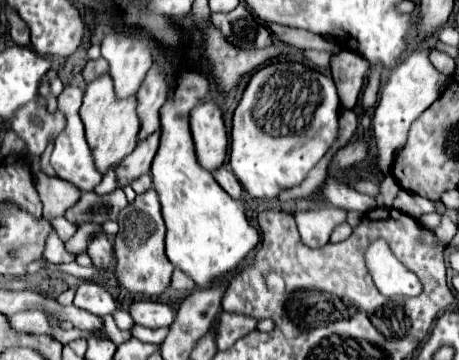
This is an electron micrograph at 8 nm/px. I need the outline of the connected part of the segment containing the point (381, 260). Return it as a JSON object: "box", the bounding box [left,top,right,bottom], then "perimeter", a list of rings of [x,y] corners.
{"box":[364,240,422,296],"perimeter":[[[374,240],[364,254],[368,272],[384,296],[418,296],[422,284],[418,276],[406,270],[390,252],[386,240]]]}

